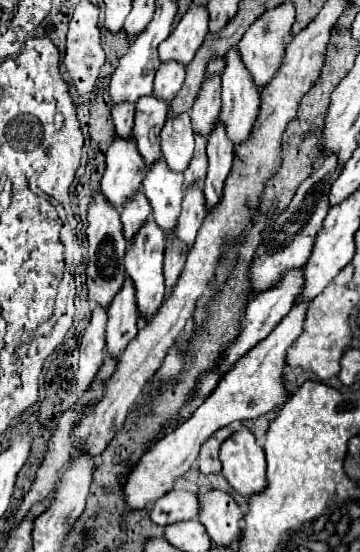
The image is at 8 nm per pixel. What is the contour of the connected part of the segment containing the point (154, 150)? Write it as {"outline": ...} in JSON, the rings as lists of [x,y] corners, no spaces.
{"outline":[[[152,95],[146,99],[140,99],[136,103],[136,125],[132,131],[132,137],[136,139],[138,153],[142,155],[144,163],[152,167],[160,157],[160,131],[166,123],[168,107],[164,103],[158,103]]]}

